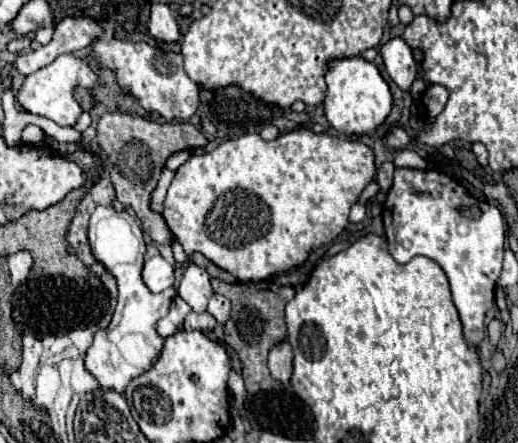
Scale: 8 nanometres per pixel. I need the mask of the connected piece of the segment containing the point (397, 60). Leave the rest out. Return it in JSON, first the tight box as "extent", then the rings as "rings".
{"extent":[380,38,416,90],"rings":[[[392,38],[382,48],[380,54],[384,58],[384,66],[390,74],[390,78],[402,88],[410,90],[414,78],[416,78],[416,62],[412,58],[410,46],[404,42],[404,38]]]}

